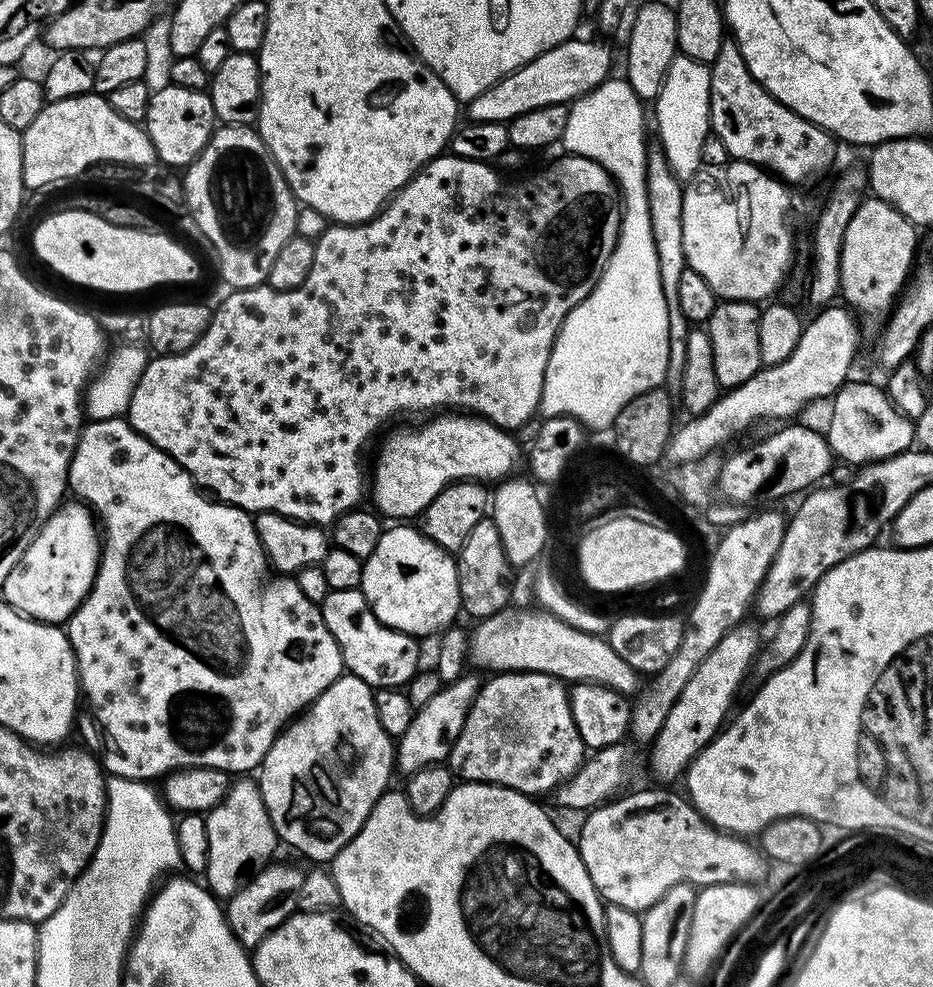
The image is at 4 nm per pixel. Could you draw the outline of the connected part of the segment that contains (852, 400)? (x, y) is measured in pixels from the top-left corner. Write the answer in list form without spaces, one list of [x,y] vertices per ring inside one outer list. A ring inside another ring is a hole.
[[[850,380],[836,392],[833,400],[833,419],[826,437],[837,459],[861,466],[886,460],[913,447],[915,423],[898,411],[881,387],[879,389],[868,382]]]

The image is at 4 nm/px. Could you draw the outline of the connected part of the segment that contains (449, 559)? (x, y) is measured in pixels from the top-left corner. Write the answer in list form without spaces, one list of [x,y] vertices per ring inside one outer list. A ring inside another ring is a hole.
[[[392,527],[396,528],[383,529],[373,552],[362,560],[364,569],[359,589],[387,628],[417,638],[443,633],[453,627],[452,619],[462,612],[453,553],[435,544],[419,527]]]

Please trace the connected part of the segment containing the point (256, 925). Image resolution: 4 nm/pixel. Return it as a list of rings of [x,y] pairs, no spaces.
[[[270,862],[245,888],[227,897],[224,917],[234,938],[246,950],[254,950],[275,928],[282,926],[297,911],[296,891],[302,886],[304,872],[292,864]]]

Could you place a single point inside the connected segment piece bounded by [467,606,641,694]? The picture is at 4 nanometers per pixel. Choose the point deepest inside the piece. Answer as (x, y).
(516, 639)

